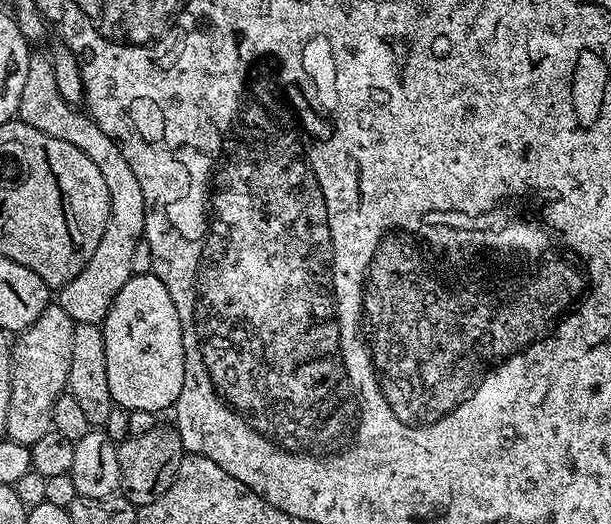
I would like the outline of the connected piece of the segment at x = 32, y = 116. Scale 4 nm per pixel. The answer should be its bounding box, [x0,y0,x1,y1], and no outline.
[16,52,145,326]

